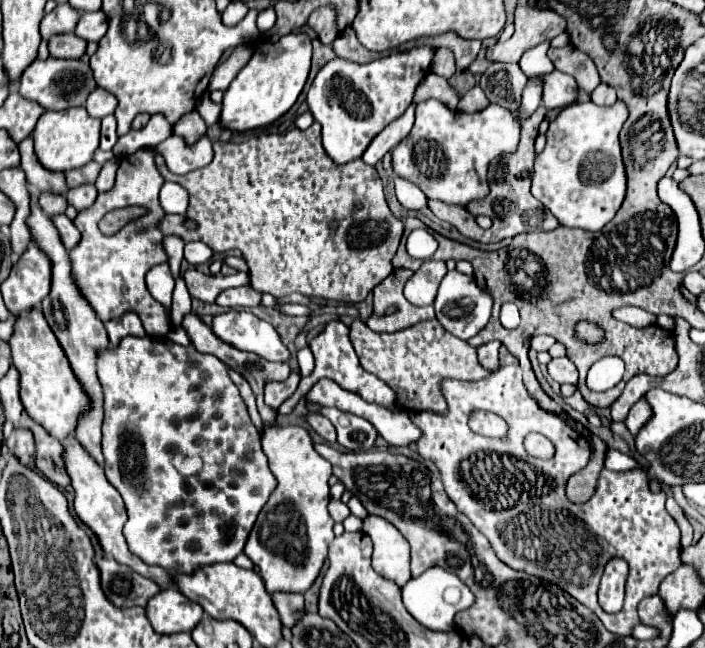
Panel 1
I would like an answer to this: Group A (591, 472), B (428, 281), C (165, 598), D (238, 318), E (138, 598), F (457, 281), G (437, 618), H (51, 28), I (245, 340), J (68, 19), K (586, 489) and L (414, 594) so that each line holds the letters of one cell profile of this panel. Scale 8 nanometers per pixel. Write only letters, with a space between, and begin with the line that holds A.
A K
B
C
D I
E
F
G L
H J

